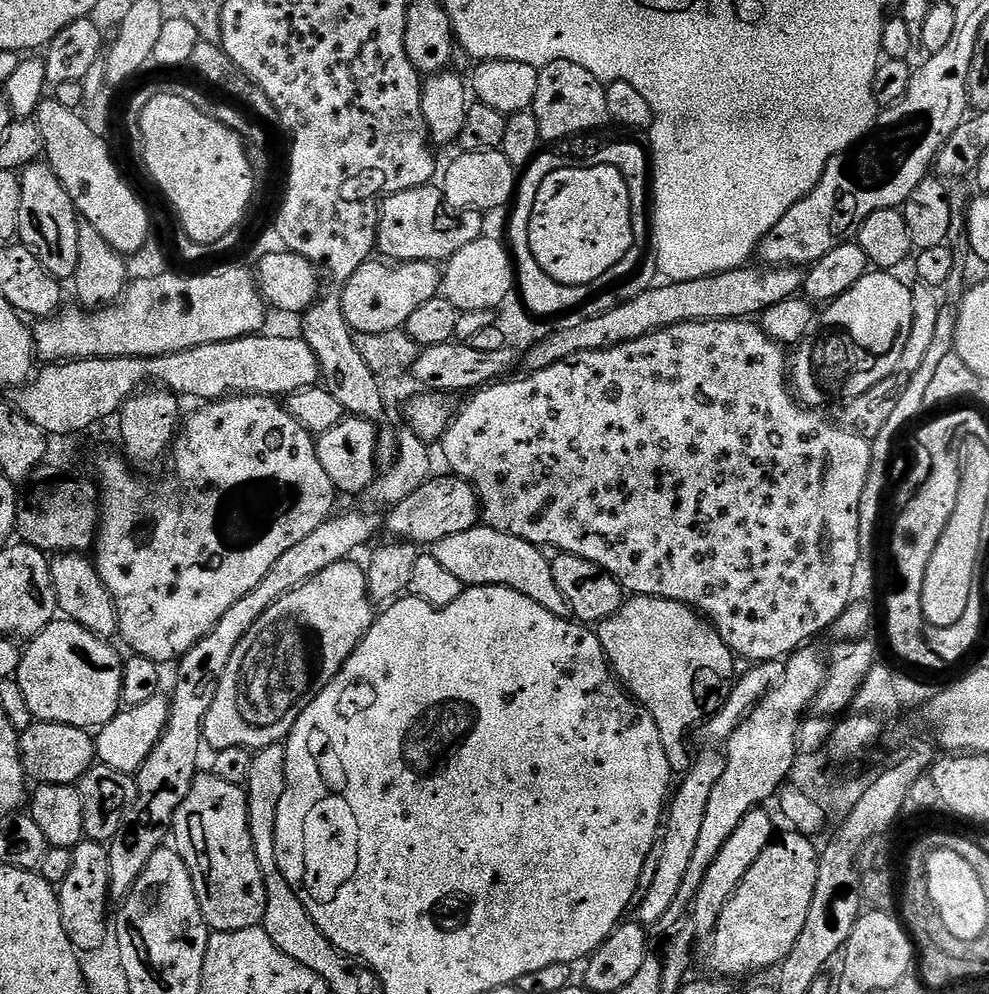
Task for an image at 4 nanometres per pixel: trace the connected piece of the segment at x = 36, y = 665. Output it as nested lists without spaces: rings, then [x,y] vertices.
[[[57,618],[52,623],[47,624],[36,636],[31,637],[27,641],[26,647],[23,649],[20,658],[20,668],[16,671],[15,680],[22,686],[22,695],[26,698],[26,706],[30,706],[33,717],[37,721],[45,724],[65,724],[66,726],[74,726],[75,728],[83,728],[85,730],[99,730],[108,724],[116,713],[121,711],[122,701],[120,695],[122,694],[122,674],[124,673],[124,660],[119,656],[114,649],[111,648],[107,639],[101,639],[95,633],[76,624],[74,621],[67,618]]]

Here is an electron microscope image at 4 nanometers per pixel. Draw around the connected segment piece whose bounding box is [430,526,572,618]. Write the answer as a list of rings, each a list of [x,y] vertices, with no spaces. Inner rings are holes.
[[[483,526],[471,528],[462,534],[450,534],[450,538],[442,538],[430,548],[430,555],[438,558],[442,567],[450,570],[450,574],[454,574],[454,578],[458,578],[465,586],[506,586],[510,590],[518,590],[518,594],[526,594],[526,598],[534,598],[534,602],[538,602],[538,606],[546,606],[550,614],[571,617],[570,606],[554,582],[551,559],[540,552],[543,551],[537,545],[522,538],[514,538]]]

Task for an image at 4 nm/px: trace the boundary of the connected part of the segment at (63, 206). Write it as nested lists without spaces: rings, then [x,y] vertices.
[[[47,163],[28,165],[19,173],[22,186],[22,206],[18,210],[18,240],[30,249],[45,270],[56,280],[71,281],[78,270],[78,226],[81,217],[70,194]]]

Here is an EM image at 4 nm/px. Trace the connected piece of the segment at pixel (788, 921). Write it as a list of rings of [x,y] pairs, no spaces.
[[[785,831],[785,836],[777,835],[772,843],[758,854],[758,862],[746,870],[746,878],[734,890],[730,902],[726,902],[726,910],[716,923],[716,929],[712,931],[708,948],[708,964],[717,977],[737,978],[747,972],[760,972],[763,968],[775,969],[780,962],[787,958],[793,949],[802,928],[806,925],[810,904],[814,899],[815,883],[818,880],[819,855],[818,848],[812,844],[809,837],[801,832]]]

